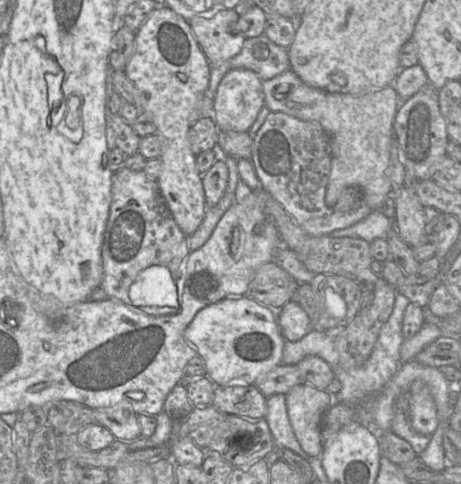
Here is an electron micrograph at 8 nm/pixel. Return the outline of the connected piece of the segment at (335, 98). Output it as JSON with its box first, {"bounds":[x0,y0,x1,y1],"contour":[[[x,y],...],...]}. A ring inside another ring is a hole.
{"bounds":[263,69,401,210],"contour":[[[291,69],[278,76],[263,81],[264,105],[271,112],[283,112],[304,121],[320,123],[330,138],[332,160],[331,171],[325,193],[325,204],[334,206],[347,187],[361,190],[364,200],[372,210],[379,210],[386,197],[392,194],[391,183],[387,177],[391,144],[394,139],[394,119],[401,100],[394,84],[359,95],[328,92],[305,84]]]}

